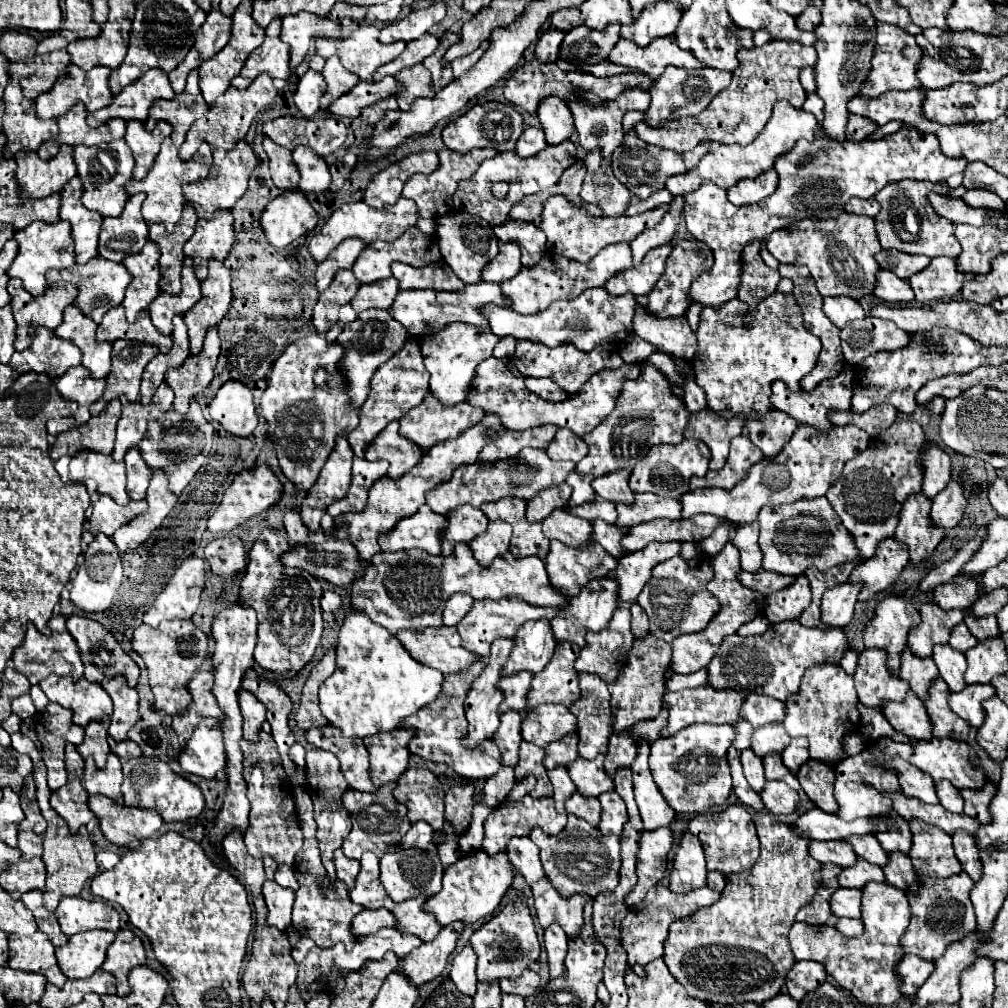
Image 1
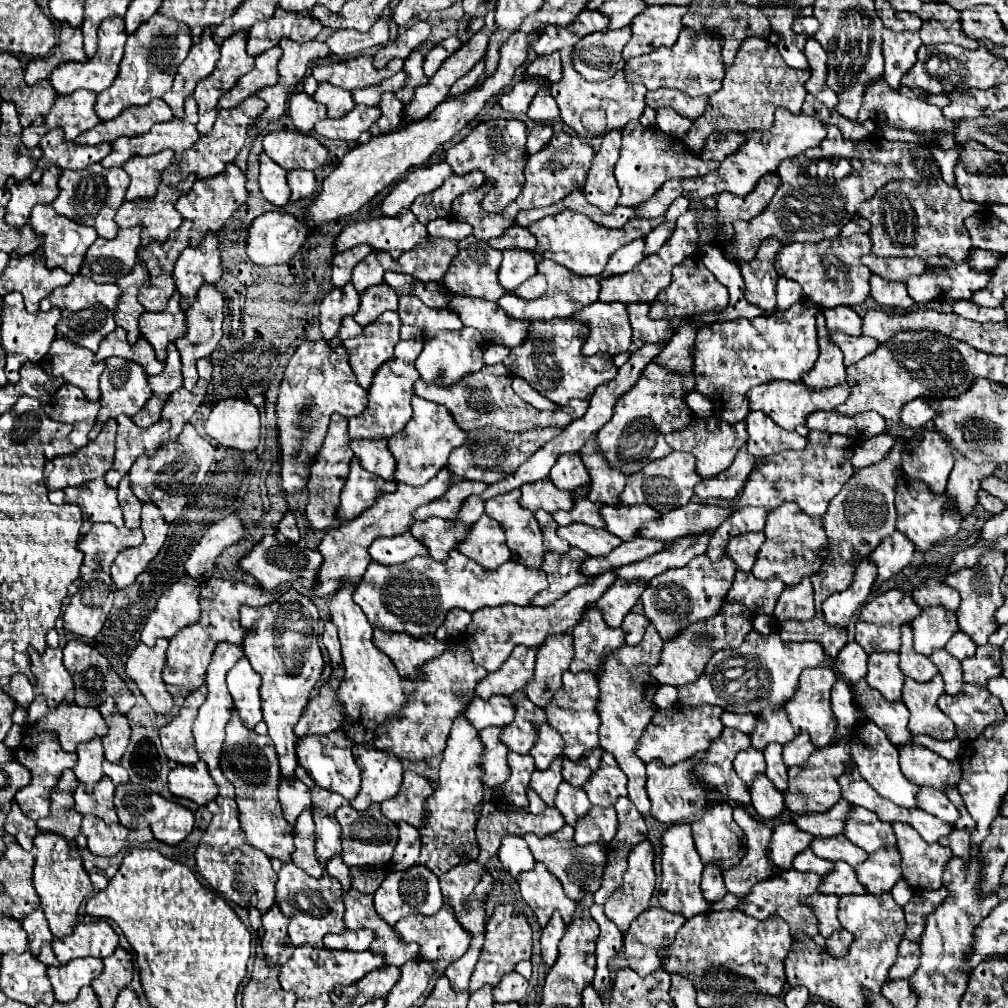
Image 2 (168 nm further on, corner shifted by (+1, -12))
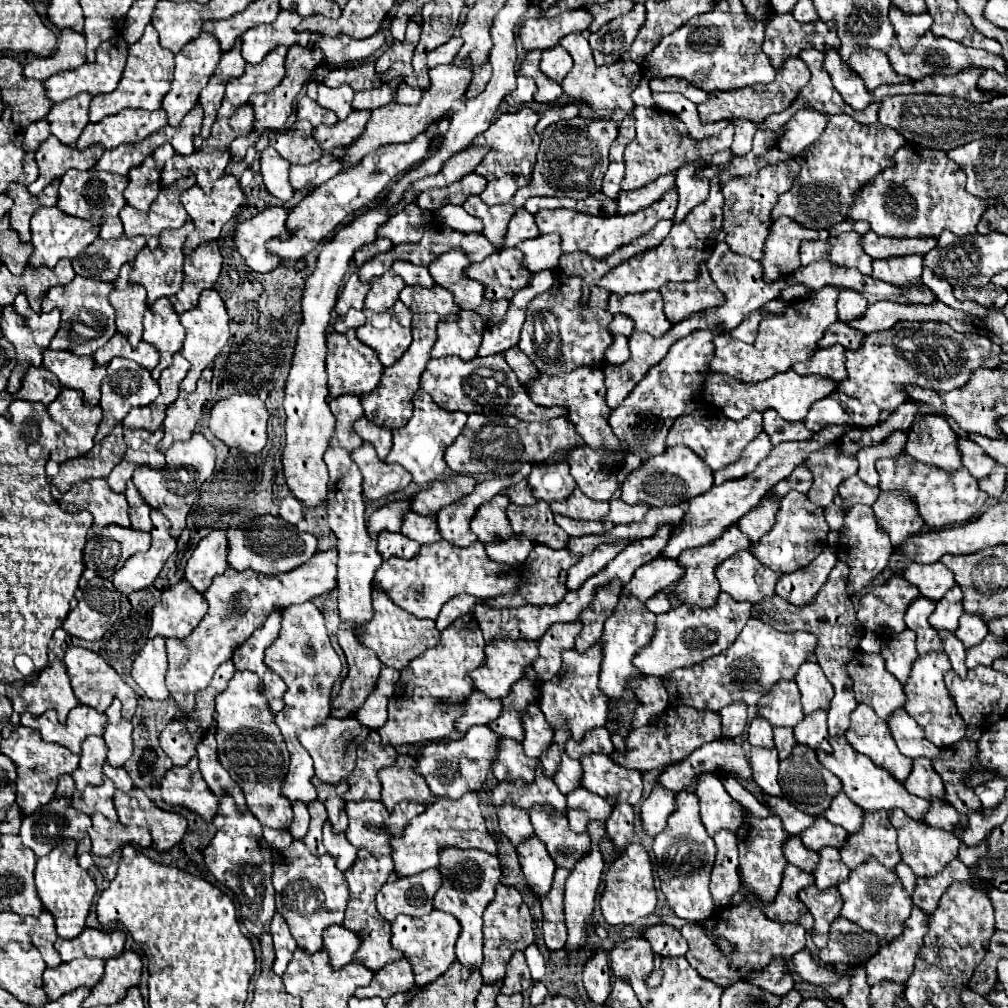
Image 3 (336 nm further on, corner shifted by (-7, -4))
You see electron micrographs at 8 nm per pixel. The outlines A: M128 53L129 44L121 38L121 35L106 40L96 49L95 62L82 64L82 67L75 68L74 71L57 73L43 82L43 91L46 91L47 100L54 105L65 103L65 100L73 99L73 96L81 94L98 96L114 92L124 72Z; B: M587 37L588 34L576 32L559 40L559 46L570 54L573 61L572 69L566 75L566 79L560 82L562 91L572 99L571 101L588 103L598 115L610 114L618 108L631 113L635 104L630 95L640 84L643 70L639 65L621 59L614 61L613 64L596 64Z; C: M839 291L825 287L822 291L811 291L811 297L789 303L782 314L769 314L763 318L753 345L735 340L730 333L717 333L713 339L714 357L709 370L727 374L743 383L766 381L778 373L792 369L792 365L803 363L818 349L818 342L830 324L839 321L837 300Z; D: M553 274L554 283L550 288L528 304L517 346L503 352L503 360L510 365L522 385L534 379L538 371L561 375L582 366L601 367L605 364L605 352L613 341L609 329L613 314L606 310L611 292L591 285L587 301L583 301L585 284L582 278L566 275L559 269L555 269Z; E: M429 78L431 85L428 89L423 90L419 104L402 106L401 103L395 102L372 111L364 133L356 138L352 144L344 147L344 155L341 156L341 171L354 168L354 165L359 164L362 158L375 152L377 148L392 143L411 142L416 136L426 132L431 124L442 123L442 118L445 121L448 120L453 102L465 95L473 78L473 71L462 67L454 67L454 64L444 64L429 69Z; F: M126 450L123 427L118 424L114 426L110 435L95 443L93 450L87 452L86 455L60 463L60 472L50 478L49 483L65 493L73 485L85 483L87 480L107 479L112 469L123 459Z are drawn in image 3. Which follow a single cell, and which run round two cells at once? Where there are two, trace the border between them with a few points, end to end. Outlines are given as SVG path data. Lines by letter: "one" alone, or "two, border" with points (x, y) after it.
A: one
B: one
C: one
D: two, border (516, 347), (528, 358), (538, 370)
E: one
F: one

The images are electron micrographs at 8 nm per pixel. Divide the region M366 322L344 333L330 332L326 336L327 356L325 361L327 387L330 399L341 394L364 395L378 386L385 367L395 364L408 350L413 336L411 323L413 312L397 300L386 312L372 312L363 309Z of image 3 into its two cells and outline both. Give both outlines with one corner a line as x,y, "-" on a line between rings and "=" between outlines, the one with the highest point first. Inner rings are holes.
398,299
386,312
363,309
363,314
366,322
355,328
357,338
374,348
383,366
395,364
412,342
413,312
=
350,328
344,333
330,332
326,336
326,341
325,367
330,399
341,396
341,394
364,395
378,386
385,366
380,363
374,348
368,347
357,338
355,329

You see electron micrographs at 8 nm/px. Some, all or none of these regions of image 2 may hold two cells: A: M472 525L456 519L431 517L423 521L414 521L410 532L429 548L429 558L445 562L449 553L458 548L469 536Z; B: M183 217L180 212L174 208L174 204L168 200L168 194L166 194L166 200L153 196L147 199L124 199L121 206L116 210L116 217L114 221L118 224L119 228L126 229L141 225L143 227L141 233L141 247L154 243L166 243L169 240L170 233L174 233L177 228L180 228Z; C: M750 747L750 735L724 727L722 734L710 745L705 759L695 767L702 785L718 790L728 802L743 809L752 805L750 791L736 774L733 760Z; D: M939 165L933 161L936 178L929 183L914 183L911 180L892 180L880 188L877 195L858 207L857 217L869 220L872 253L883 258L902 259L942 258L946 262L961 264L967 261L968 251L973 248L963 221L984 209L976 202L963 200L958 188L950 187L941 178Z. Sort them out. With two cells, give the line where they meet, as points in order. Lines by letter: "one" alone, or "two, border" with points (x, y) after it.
A: one
B: one
C: one
D: one

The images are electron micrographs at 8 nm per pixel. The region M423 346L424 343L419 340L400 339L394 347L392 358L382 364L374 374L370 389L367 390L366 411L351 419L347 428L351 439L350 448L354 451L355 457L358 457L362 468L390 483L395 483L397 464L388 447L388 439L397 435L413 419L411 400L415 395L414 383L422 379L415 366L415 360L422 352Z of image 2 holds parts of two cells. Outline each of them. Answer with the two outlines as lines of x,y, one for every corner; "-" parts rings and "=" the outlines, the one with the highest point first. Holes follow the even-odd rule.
401,340
394,347
392,358
382,364
370,389
367,390
368,404
366,411
357,418
351,419
347,431
351,440
383,440
390,439
406,427
406,424
413,419
413,408
411,400
415,395
414,383
422,379
422,375
415,366
424,343
419,340
=
388,439
351,440
350,448
354,451
355,457
358,457
362,468
390,483
395,483
397,464
388,447

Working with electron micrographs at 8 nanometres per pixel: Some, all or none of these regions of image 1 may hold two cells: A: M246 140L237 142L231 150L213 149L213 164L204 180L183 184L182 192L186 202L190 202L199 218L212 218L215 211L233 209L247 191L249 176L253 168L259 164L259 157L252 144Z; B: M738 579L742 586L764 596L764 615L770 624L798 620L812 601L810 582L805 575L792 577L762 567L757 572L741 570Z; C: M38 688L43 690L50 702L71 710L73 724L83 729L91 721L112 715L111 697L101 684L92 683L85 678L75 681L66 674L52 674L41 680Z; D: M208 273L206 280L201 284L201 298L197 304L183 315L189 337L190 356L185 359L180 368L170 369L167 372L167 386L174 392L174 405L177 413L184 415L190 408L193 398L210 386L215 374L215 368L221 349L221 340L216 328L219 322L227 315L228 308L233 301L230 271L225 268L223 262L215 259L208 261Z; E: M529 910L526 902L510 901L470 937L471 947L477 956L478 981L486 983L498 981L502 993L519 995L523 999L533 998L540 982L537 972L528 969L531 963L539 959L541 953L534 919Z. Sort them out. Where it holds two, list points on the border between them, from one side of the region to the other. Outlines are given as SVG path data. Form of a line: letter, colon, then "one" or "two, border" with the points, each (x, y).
A: one
B: two, border (795, 577), (785, 587), (764, 597)
C: one
D: two, border (215, 327), (212, 326), (204, 334), (200, 351), (190, 355)
E: two, border (528, 969), (514, 978), (501, 978), (497, 980)

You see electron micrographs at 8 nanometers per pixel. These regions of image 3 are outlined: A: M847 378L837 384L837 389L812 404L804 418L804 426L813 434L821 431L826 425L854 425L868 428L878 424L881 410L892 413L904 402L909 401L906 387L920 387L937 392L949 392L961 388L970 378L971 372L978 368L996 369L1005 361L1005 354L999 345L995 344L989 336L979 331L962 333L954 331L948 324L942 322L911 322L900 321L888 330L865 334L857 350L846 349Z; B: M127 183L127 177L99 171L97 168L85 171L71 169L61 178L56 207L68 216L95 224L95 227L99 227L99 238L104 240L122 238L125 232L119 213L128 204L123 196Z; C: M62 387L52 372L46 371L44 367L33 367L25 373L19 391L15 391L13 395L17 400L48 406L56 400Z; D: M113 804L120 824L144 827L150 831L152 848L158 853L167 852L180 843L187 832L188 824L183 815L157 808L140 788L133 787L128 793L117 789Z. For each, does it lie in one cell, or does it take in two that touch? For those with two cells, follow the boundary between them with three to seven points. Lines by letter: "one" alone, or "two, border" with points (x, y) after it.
A: two, border (837, 389), (861, 403), (872, 402), (880, 410)
B: one
C: one
D: one

